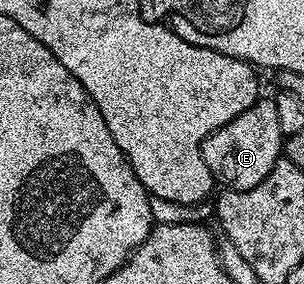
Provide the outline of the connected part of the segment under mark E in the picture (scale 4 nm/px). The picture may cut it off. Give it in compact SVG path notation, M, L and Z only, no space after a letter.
M270 97L259 98L257 103L244 109L240 117L228 121L228 125L216 129L202 142L204 165L208 165L215 180L223 188L231 191L247 191L260 185L260 181L264 181L264 177L272 173L283 151L284 136L274 99Z

